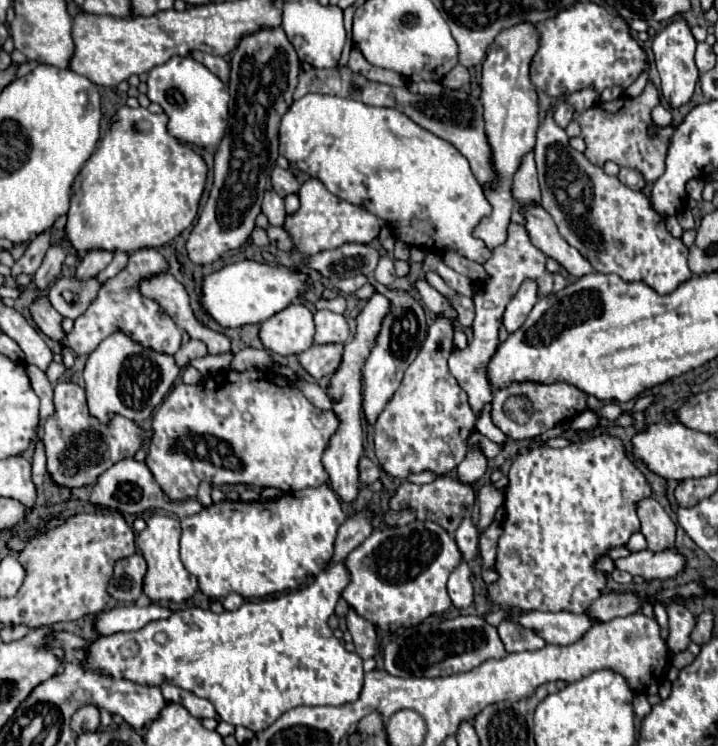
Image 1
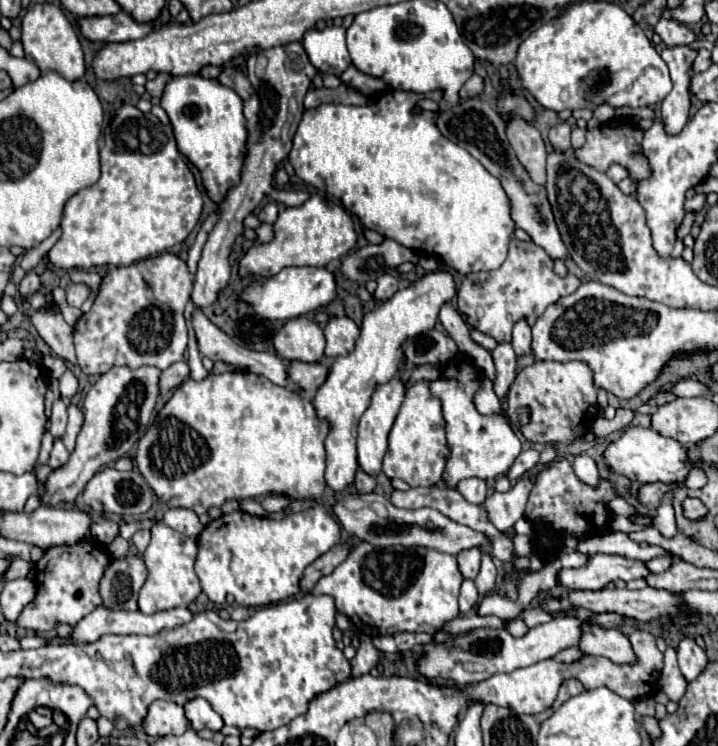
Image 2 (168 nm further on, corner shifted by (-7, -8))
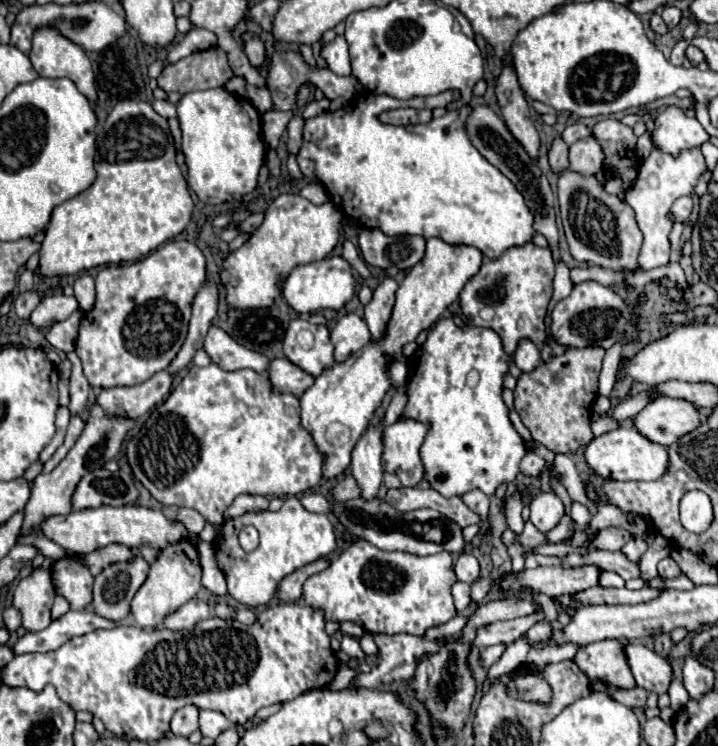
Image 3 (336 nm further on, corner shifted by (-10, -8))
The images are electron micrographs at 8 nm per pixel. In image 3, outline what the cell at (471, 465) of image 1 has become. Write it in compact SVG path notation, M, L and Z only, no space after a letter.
M468 491L462 495L462 501L480 515L480 519L486 519L488 517L488 507L490 507L490 501L488 501L488 495L484 495L482 491Z

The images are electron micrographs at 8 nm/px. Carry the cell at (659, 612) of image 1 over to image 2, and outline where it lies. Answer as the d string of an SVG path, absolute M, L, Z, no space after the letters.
M667 649L665 651L665 665L663 665L661 675L659 675L659 689L671 701L677 703L685 695L685 687L687 687L687 681L677 667L677 653L673 649Z

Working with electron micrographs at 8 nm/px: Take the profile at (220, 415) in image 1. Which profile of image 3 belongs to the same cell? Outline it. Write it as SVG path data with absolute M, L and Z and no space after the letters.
M216 363L202 369L190 367L182 383L126 443L126 455L134 477L142 481L154 499L166 507L192 507L214 525L224 521L222 513L238 495L292 497L314 489L322 479L324 461L312 435L300 423L300 399L296 395L274 393L266 373L252 369L224 371Z

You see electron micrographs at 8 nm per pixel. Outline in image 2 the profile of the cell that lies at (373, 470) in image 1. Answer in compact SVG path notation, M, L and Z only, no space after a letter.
M357 471L353 485L355 485L355 489L357 489L359 493L371 493L371 491L375 489L377 481L375 481L371 475L365 475L365 471Z

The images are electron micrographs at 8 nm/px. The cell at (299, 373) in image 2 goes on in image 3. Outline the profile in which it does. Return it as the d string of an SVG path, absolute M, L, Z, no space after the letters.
M274 359L268 367L268 375L272 381L274 391L278 393L292 393L296 397L304 395L308 387L312 387L314 377L290 363L288 359Z

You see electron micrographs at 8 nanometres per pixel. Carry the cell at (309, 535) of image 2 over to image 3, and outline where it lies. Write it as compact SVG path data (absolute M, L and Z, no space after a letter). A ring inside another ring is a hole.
M288 497L282 509L276 513L270 511L244 513L242 517L224 521L214 541L216 565L226 575L228 593L238 603L248 607L268 605L270 601L274 601L280 579L284 579L284 575L290 575L292 571L320 557L330 555L334 549L336 549L336 533L328 515L306 511L296 497ZM246 525L254 525L260 533L260 545L252 553L246 553L238 543L238 533Z

